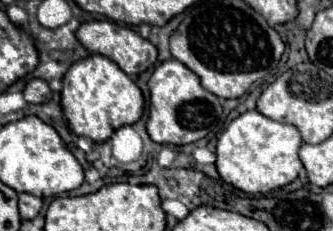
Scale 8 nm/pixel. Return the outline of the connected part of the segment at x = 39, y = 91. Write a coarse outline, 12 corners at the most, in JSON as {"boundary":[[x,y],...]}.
{"boundary":[[45,80],[27,82],[23,96],[29,104],[51,100],[51,88]]}

